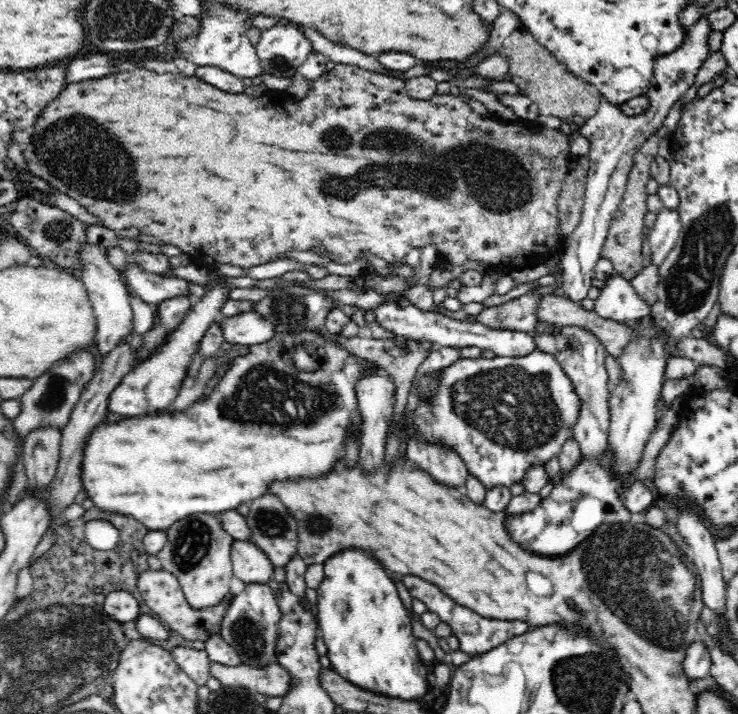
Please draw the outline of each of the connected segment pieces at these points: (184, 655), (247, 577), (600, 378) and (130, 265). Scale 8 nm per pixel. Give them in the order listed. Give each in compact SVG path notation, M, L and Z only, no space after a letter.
M177 646L171 650L180 669L198 686L204 686L211 677L211 662L206 651L191 646Z
M255 543L232 544L233 574L245 584L268 584L274 578L276 566Z
M557 326L554 334L534 337L537 348L553 354L564 372L571 378L574 390L581 400L580 414L573 428L573 438L580 447L581 459L597 463L608 452L610 393L604 360L609 354L594 335L576 326Z
M129 257L124 262L124 270L119 272L124 284L149 305L156 305L180 294L189 294L186 279L148 272Z

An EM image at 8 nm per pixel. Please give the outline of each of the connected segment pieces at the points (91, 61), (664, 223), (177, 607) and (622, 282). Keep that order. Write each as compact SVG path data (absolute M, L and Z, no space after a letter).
M92 54L92 56L72 59L69 66L66 67L64 90L66 90L72 82L108 76L110 72L113 72L112 64L113 59L107 56L107 54Z
M664 208L647 234L650 246L651 264L659 267L668 253L675 247L680 234L681 224L677 211Z
M164 569L160 570L160 572L150 570L144 573L137 580L137 584L144 602L150 609L150 613L157 616L170 630L178 632L178 634L189 641L190 644L195 640L208 640L210 636L220 632L222 619L224 615L226 615L226 612L228 612L234 596L236 596L229 594L225 600L222 600L221 604L198 611L192 609L188 601L186 601L186 596L182 591L179 580Z
M615 273L601 288L600 295L595 300L594 310L603 319L629 325L632 322L642 322L644 317L650 316L651 305L642 300L631 281L620 273Z

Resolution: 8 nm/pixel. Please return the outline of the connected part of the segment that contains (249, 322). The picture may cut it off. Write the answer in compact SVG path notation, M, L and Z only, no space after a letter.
M258 311L243 312L217 321L223 329L224 340L230 344L255 346L268 342L275 334L274 324Z

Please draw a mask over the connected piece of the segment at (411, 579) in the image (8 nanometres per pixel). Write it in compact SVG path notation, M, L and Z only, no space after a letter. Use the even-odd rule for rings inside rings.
M404 576L400 579L406 585L412 597L422 601L428 611L436 613L441 618L441 622L446 622L451 626L452 634L458 639L458 650L468 654L470 657L484 654L498 645L504 644L507 640L524 634L529 629L528 624L524 623L524 621L494 620L482 617L476 612L453 602L432 583L420 580L416 576Z

